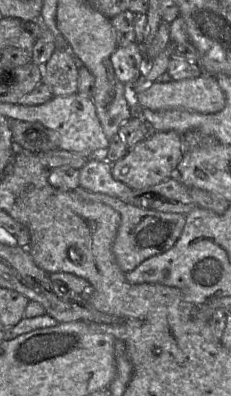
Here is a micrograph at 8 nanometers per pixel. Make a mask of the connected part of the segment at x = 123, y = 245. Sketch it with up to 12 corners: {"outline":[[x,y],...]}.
{"outline":[[74,192],[121,216],[112,251],[131,272],[171,249],[185,225],[180,213],[143,209],[116,197]]}

